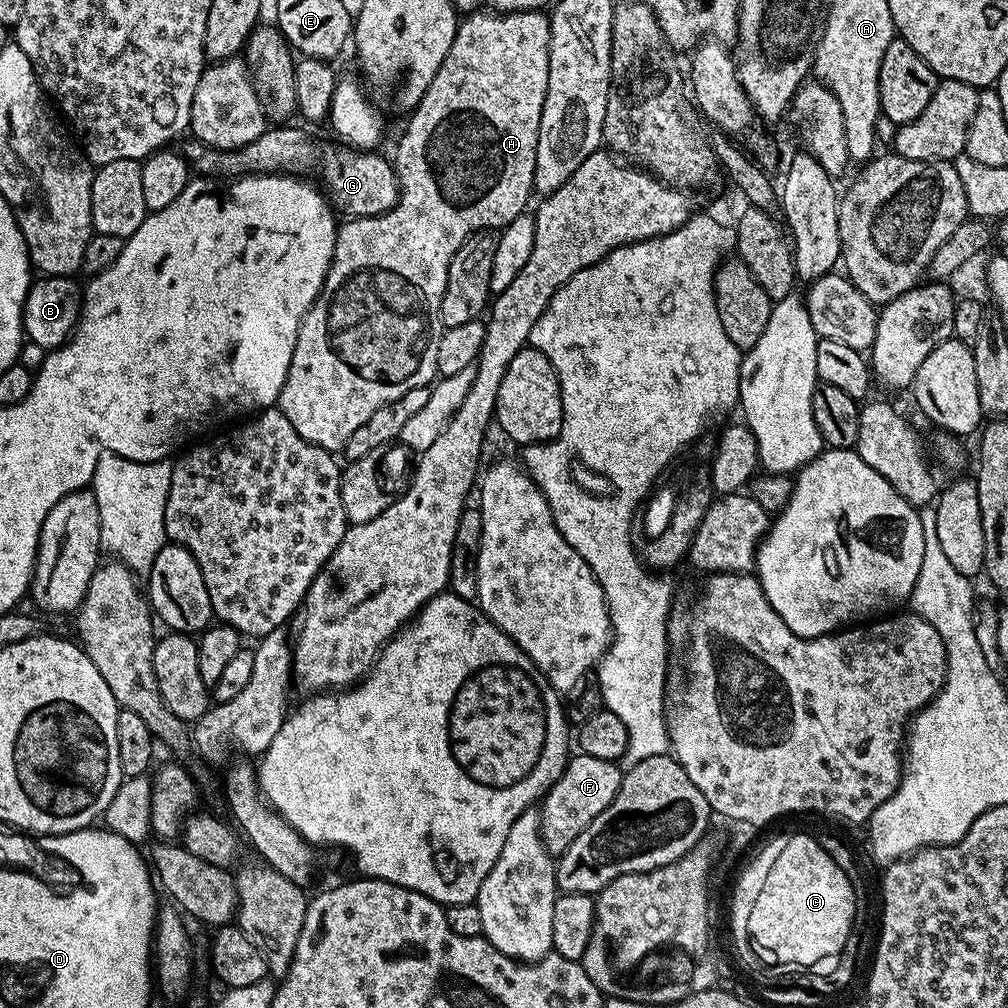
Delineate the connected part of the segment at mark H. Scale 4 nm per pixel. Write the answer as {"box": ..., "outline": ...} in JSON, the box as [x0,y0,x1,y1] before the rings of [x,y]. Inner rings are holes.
{"box":[278,10,552,454],"outline":[[[477,10],[467,18],[459,21],[456,37],[442,62],[438,66],[438,74],[434,74],[434,82],[422,94],[422,98],[411,109],[408,125],[396,144],[394,167],[396,182],[400,190],[395,206],[389,212],[380,216],[357,216],[343,221],[336,229],[336,245],[332,255],[332,265],[324,279],[322,290],[316,301],[310,306],[300,322],[298,338],[294,342],[294,354],[290,358],[290,370],[286,374],[286,382],[280,391],[278,407],[286,418],[290,418],[290,426],[306,438],[314,446],[324,448],[327,452],[336,454],[346,446],[350,434],[374,414],[382,406],[402,398],[406,390],[423,388],[431,385],[437,379],[436,363],[438,362],[438,338],[444,332],[445,326],[440,320],[442,294],[446,290],[446,278],[450,270],[450,262],[454,254],[473,234],[485,230],[505,228],[514,218],[525,215],[528,199],[534,196],[532,183],[536,169],[536,151],[538,150],[538,126],[542,118],[542,106],[546,98],[546,82],[548,81],[548,42],[552,35],[548,29],[549,17],[543,11],[531,12],[494,12]]]}

